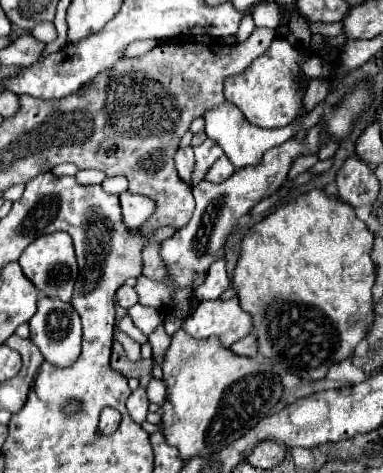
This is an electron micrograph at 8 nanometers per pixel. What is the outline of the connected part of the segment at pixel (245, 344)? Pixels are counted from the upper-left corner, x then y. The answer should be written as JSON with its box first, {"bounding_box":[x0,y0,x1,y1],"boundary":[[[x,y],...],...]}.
{"bounding_box":[230,333,258,357],"boundary":[[[250,333],[250,335],[246,335],[244,339],[236,341],[236,343],[230,347],[230,351],[236,353],[236,355],[242,355],[242,357],[256,357],[256,353],[258,353],[258,341],[256,341],[256,337]]]}

